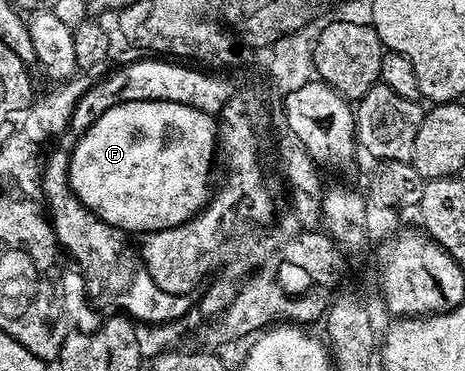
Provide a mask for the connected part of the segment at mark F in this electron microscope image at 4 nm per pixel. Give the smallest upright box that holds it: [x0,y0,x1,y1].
[67,101,217,234]

